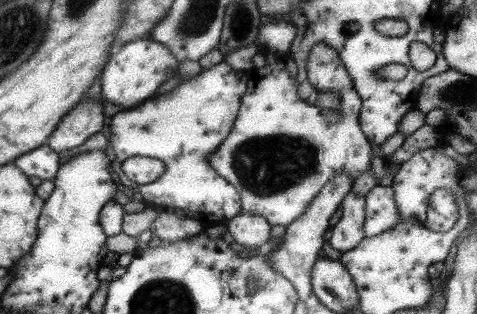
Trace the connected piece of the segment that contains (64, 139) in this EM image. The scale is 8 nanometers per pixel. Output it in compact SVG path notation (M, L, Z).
M88 98L80 101L80 104L59 123L47 145L59 154L84 144L90 136L101 132L106 123L102 101Z

